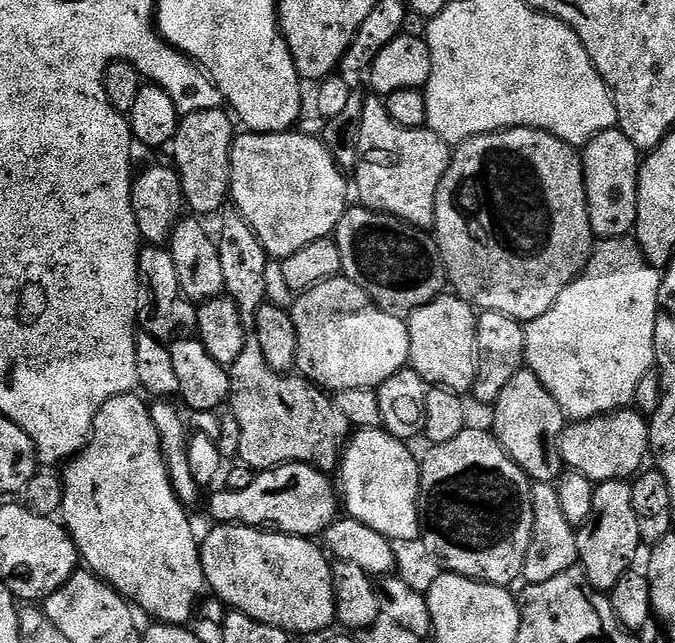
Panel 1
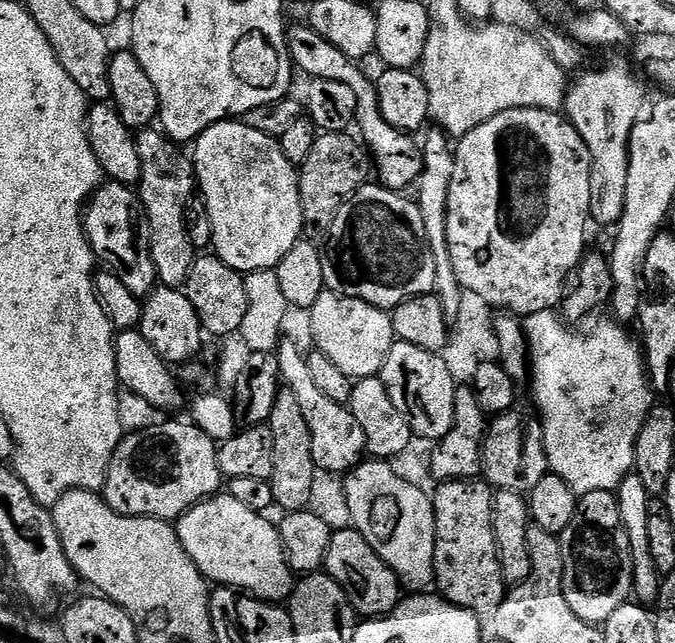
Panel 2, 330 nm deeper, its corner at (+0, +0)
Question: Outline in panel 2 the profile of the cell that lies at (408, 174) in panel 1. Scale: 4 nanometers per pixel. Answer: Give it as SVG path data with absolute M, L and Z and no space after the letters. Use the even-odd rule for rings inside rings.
M303 26L304 28L288 28L288 52L292 55L292 63L297 69L300 68L308 75L308 78L315 78L317 80L329 80L330 82L342 82L342 86L350 86L350 90L354 90L354 94L358 98L358 110L356 111L355 127L360 128L358 131L359 139L362 141L365 149L370 153L371 163L374 165L374 172L378 177L379 183L383 187L390 189L391 192L403 193L404 188L410 189L417 183L420 175L423 174L423 151L419 143L416 144L411 135L402 130L398 130L394 126L390 126L380 113L378 106L378 94L376 93L376 86L373 77L367 76L363 72L361 65L357 61L351 60L346 54L342 54L342 50L338 50L338 46L330 46L330 42L326 42L326 38L322 38L313 30L311 26Z

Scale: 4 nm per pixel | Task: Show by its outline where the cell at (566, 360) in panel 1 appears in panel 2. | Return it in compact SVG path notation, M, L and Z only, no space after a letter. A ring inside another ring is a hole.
M555 311L539 312L538 314L527 317L527 319L523 321L524 335L528 337L530 385L532 384L532 392L536 395L536 404L540 407L538 416L544 425L544 445L546 446L548 466L552 474L557 475L558 478L566 482L577 494L597 492L598 490L615 492L616 489L619 488L620 483L622 483L636 467L636 443L638 442L638 434L642 430L642 422L646 422L650 410L654 407L654 400L652 400L654 389L648 374L648 366L644 359L644 350L641 341L637 339L637 337L635 340L635 338L624 329L627 327L625 327L623 323L611 323L612 324L600 324L593 332L575 332L575 330L572 329L575 327L565 323Z

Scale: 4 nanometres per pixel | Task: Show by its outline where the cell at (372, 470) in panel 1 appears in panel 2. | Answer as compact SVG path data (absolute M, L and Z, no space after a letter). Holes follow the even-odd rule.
M281 339L275 350L280 367L280 379L292 391L294 398L298 398L302 414L306 418L306 426L310 426L310 446L314 449L314 462L317 469L326 472L347 474L361 463L365 455L366 434L362 434L362 426L358 426L358 418L354 418L352 409L333 402L318 390L318 385L310 375L310 366L305 349L300 349L294 341Z

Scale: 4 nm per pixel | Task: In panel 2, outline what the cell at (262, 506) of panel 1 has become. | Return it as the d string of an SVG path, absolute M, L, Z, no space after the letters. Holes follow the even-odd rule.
M168 418L165 424L144 428L141 432L129 431L121 440L118 450L108 467L102 489L105 502L123 516L152 516L156 520L179 521L201 500L221 491L222 477L218 466L218 444L211 440L194 422L179 424L176 418Z

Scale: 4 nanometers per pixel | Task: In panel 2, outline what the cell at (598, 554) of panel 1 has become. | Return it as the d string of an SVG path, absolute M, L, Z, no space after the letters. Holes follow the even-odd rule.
M615 492L583 493L577 499L576 513L562 533L560 545L564 559L564 593L570 610L588 624L604 625L618 606L629 603L634 582L630 534L626 534L626 526L622 526Z

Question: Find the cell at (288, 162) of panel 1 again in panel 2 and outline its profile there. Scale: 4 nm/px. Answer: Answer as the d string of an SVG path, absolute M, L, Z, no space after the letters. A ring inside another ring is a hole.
M236 118L210 126L194 141L194 148L194 175L199 195L204 195L202 207L212 227L210 244L215 255L241 274L275 269L300 241L304 231L297 165L282 154L277 137L262 134L262 130L254 130Z

